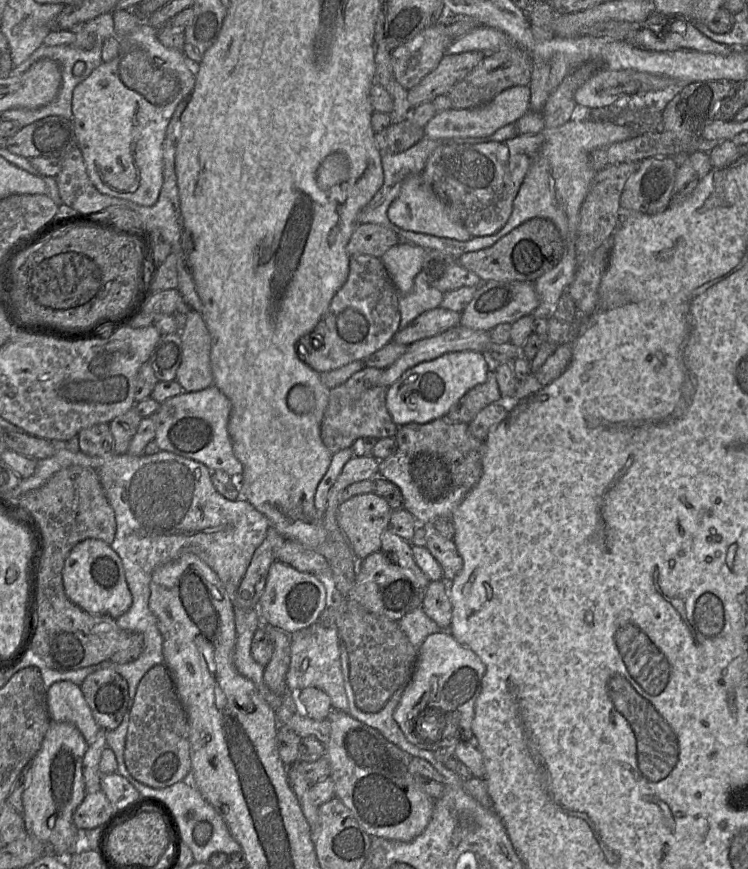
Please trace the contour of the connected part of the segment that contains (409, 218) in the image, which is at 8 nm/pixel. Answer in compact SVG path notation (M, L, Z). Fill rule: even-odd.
M421 174L408 176L404 180L399 196L388 209L388 217L393 224L403 230L459 241L467 241L473 237L460 221L453 218L449 206L436 195Z

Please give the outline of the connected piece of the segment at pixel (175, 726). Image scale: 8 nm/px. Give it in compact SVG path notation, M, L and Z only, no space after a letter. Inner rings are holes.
M164 663L150 668L138 684L130 709L124 760L129 773L152 788L165 788L189 780L191 758L188 721Z

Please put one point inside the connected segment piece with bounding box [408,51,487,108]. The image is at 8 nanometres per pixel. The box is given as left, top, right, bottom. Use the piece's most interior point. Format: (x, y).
(452, 68)

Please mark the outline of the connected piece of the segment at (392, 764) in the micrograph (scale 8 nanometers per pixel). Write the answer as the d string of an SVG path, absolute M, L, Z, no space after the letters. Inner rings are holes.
M332 708L326 719L330 722L331 731L329 742L325 745L325 755L328 757L331 764L330 777L332 778L335 785L335 796L339 798L352 812L353 816L356 818L362 829L371 837L382 837L389 840L408 842L419 836L430 822L436 800L426 794L416 781L415 775L420 774L416 774L411 771L412 755L387 740L377 729L360 722L359 720L353 718L349 713Z

